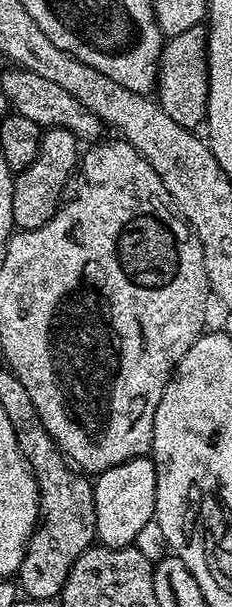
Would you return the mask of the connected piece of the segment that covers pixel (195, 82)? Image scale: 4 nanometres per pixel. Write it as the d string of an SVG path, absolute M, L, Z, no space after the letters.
M200 24L181 32L181 36L167 38L159 61L158 104L169 120L177 120L177 124L188 128L202 127L207 116L210 78L207 66L208 31L206 25Z

